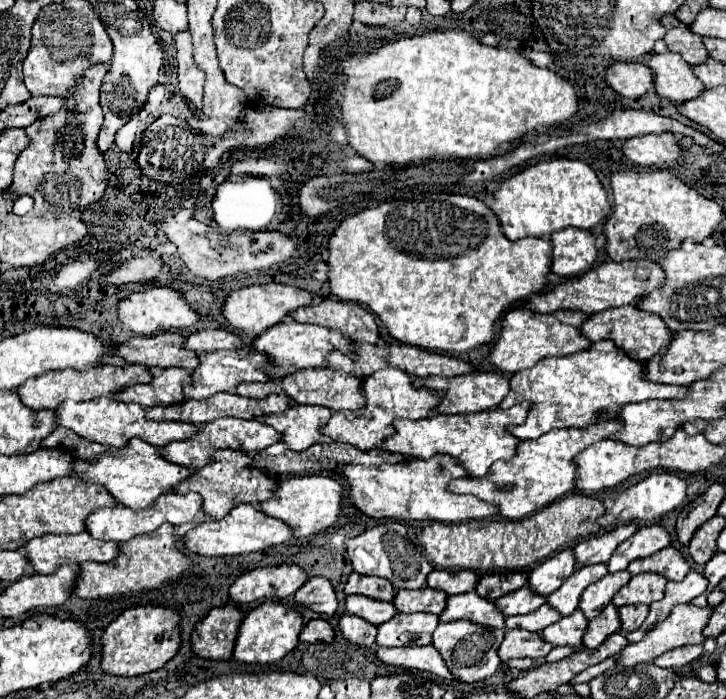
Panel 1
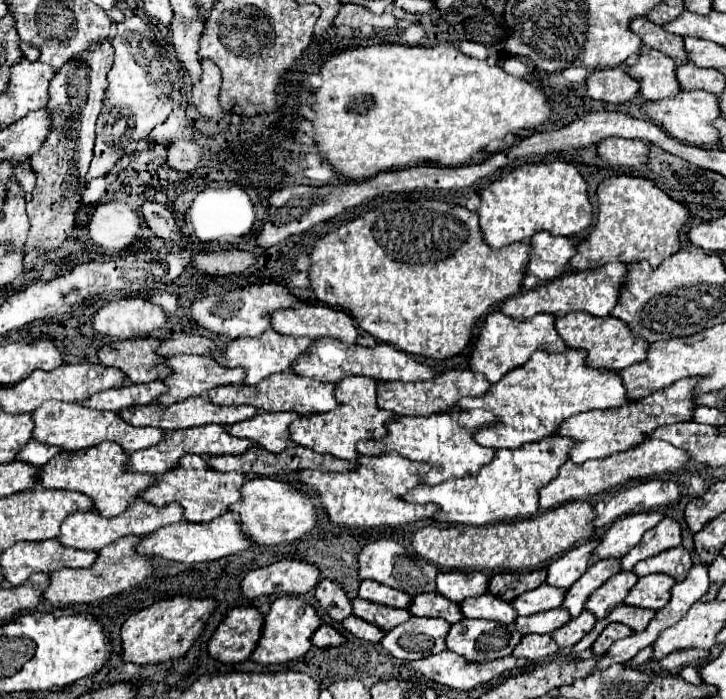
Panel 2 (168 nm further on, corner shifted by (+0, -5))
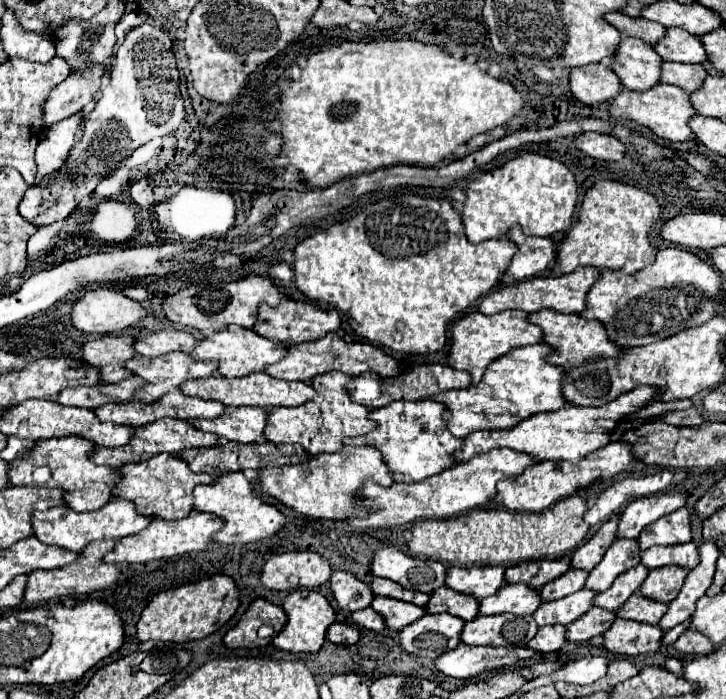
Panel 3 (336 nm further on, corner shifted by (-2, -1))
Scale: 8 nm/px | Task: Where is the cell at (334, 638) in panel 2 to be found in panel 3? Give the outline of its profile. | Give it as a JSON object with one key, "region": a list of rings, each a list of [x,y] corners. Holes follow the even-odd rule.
{"region":[[[334,623],[326,631],[326,639],[330,643],[338,643],[338,645],[354,645],[358,641],[358,635],[360,635],[358,629],[354,625],[346,625],[346,623]]]}

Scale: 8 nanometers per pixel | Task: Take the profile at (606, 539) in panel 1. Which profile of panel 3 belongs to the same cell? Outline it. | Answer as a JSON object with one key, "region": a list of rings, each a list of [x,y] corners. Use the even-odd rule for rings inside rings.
{"region":[[[660,493],[660,497],[640,497],[640,501],[632,501],[620,515],[618,539],[638,539],[640,531],[660,517],[680,509],[686,505],[684,493]]]}

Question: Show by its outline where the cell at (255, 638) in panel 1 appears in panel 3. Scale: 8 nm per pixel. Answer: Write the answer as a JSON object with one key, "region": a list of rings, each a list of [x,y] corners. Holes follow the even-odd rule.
{"region":[[[296,589],[294,593],[290,593],[286,597],[282,609],[286,611],[288,621],[286,621],[284,629],[272,639],[272,643],[278,649],[292,651],[292,653],[316,653],[326,639],[326,629],[336,621],[336,611],[332,609],[330,601],[324,595],[320,595],[318,591]]]}

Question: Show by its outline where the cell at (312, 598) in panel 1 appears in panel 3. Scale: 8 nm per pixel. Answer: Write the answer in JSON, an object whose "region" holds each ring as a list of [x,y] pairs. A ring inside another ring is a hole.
{"region":[[[346,571],[332,573],[330,591],[332,591],[332,597],[336,599],[338,607],[348,611],[348,613],[354,613],[358,609],[368,607],[372,597],[374,597],[368,583],[358,581],[352,573],[346,573]]]}

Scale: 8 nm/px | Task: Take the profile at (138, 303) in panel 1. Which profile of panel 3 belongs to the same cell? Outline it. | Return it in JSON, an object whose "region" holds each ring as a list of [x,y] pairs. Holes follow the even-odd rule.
{"region":[[[88,291],[72,309],[72,325],[84,333],[122,333],[148,317],[148,311],[122,291]]]}

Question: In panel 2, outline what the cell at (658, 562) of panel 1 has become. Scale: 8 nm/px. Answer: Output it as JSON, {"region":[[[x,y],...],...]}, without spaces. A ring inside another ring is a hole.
{"region":[[[674,547],[674,549],[662,551],[654,557],[648,557],[644,561],[640,561],[634,567],[634,573],[638,577],[650,575],[650,573],[666,573],[666,575],[672,575],[676,581],[682,581],[688,575],[690,567],[692,567],[692,559],[690,559],[688,549]]]}

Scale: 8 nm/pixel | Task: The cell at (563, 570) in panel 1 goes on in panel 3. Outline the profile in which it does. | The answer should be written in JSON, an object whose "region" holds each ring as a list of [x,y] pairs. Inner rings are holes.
{"region":[[[614,515],[612,519],[608,519],[600,529],[598,533],[584,545],[580,545],[574,555],[572,555],[572,563],[570,563],[570,569],[582,569],[582,571],[592,571],[600,559],[604,557],[606,549],[612,545],[614,541],[614,533],[616,533],[616,521],[620,517]]]}

